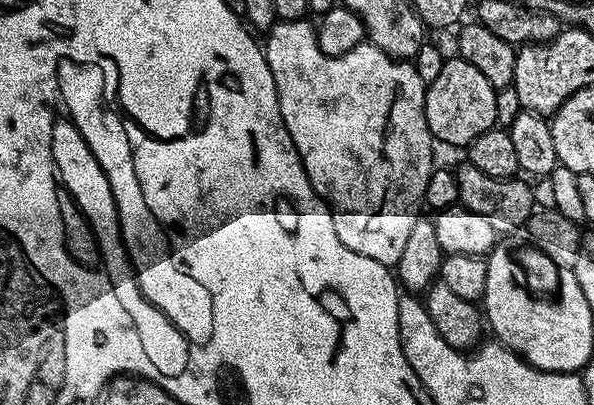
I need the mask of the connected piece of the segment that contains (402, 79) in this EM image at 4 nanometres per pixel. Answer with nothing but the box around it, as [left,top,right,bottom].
[264,20,434,267]

